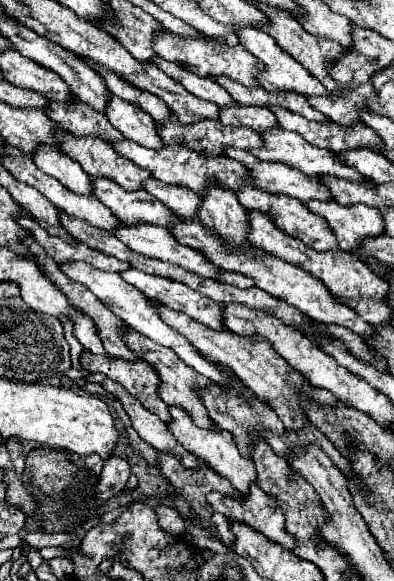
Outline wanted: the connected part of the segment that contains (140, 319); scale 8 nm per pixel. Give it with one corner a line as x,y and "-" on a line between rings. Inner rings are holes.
64,260
64,262
60,262
58,266
60,266
60,270
62,270
68,278
72,278
72,280
84,284
96,298
100,298
100,300
104,302
104,306
106,306
108,310
112,310
118,318
122,318
130,328
136,328
136,332
140,332
142,336
148,336
150,340
154,340
154,342
158,342
158,344
162,344
162,346
174,350
174,352
180,356
180,360
186,362
188,366
192,366
198,374
210,378
212,382
220,382
220,384
228,386
228,376
218,368
218,364
208,362
184,336
180,336
176,330
168,328
168,324
164,324
164,322
160,320
160,316
156,316
156,308
152,306
150,298
146,298
142,292
136,292
136,288
132,288
128,282
124,282
124,280
120,278
120,274
104,272
104,270
94,268
92,264
84,264
84,262
78,262
78,260

